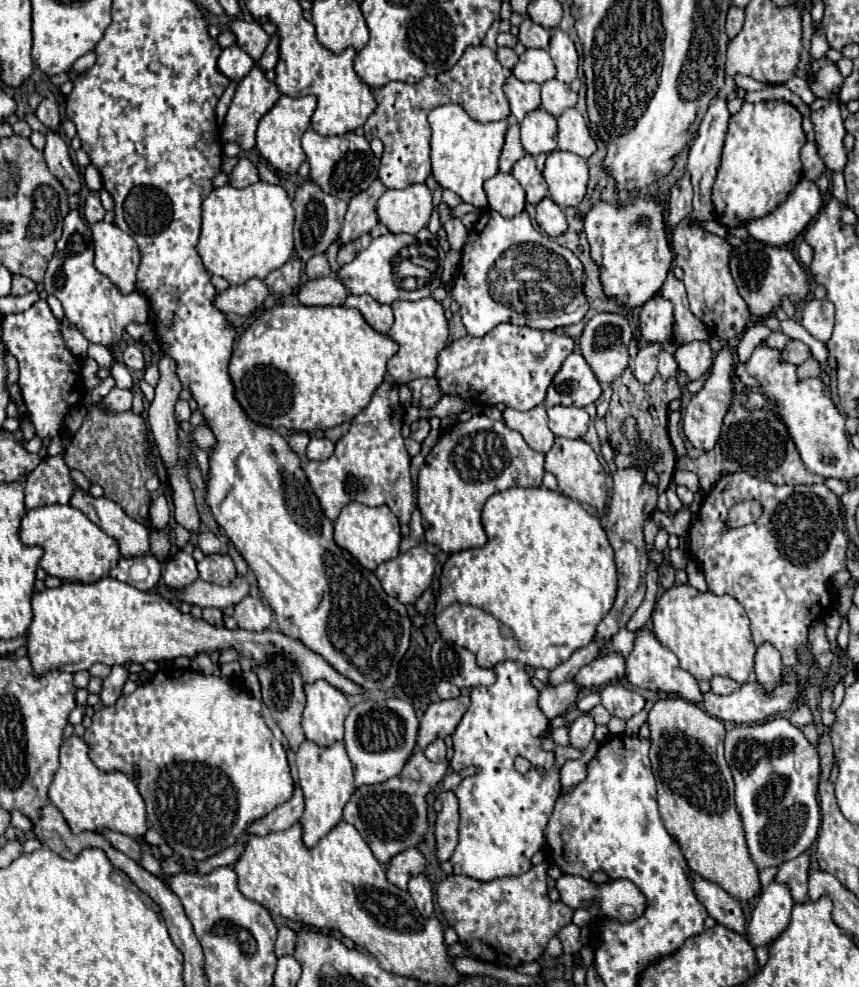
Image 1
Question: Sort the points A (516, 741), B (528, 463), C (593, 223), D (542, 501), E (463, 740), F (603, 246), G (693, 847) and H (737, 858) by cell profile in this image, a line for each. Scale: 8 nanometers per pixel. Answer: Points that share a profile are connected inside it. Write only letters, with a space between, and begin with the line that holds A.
A E
B
C F
D
G H

